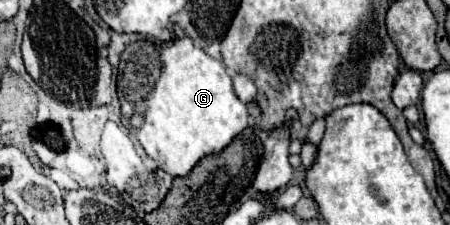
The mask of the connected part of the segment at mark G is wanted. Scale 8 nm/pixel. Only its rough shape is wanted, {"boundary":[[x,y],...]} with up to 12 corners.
{"boundary":[[189,37],[121,55],[121,123],[189,175],[249,125]]}

